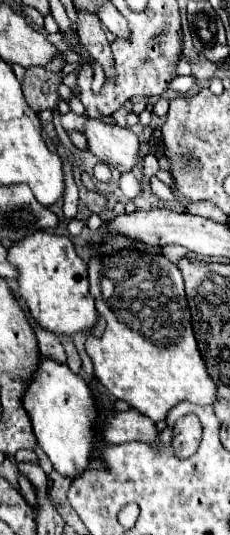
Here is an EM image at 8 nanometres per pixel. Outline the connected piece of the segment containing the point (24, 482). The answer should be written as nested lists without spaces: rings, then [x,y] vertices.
[[[20,473],[18,475],[18,483],[20,483],[20,493],[22,493],[22,497],[34,507],[34,487],[32,487],[32,483]]]

